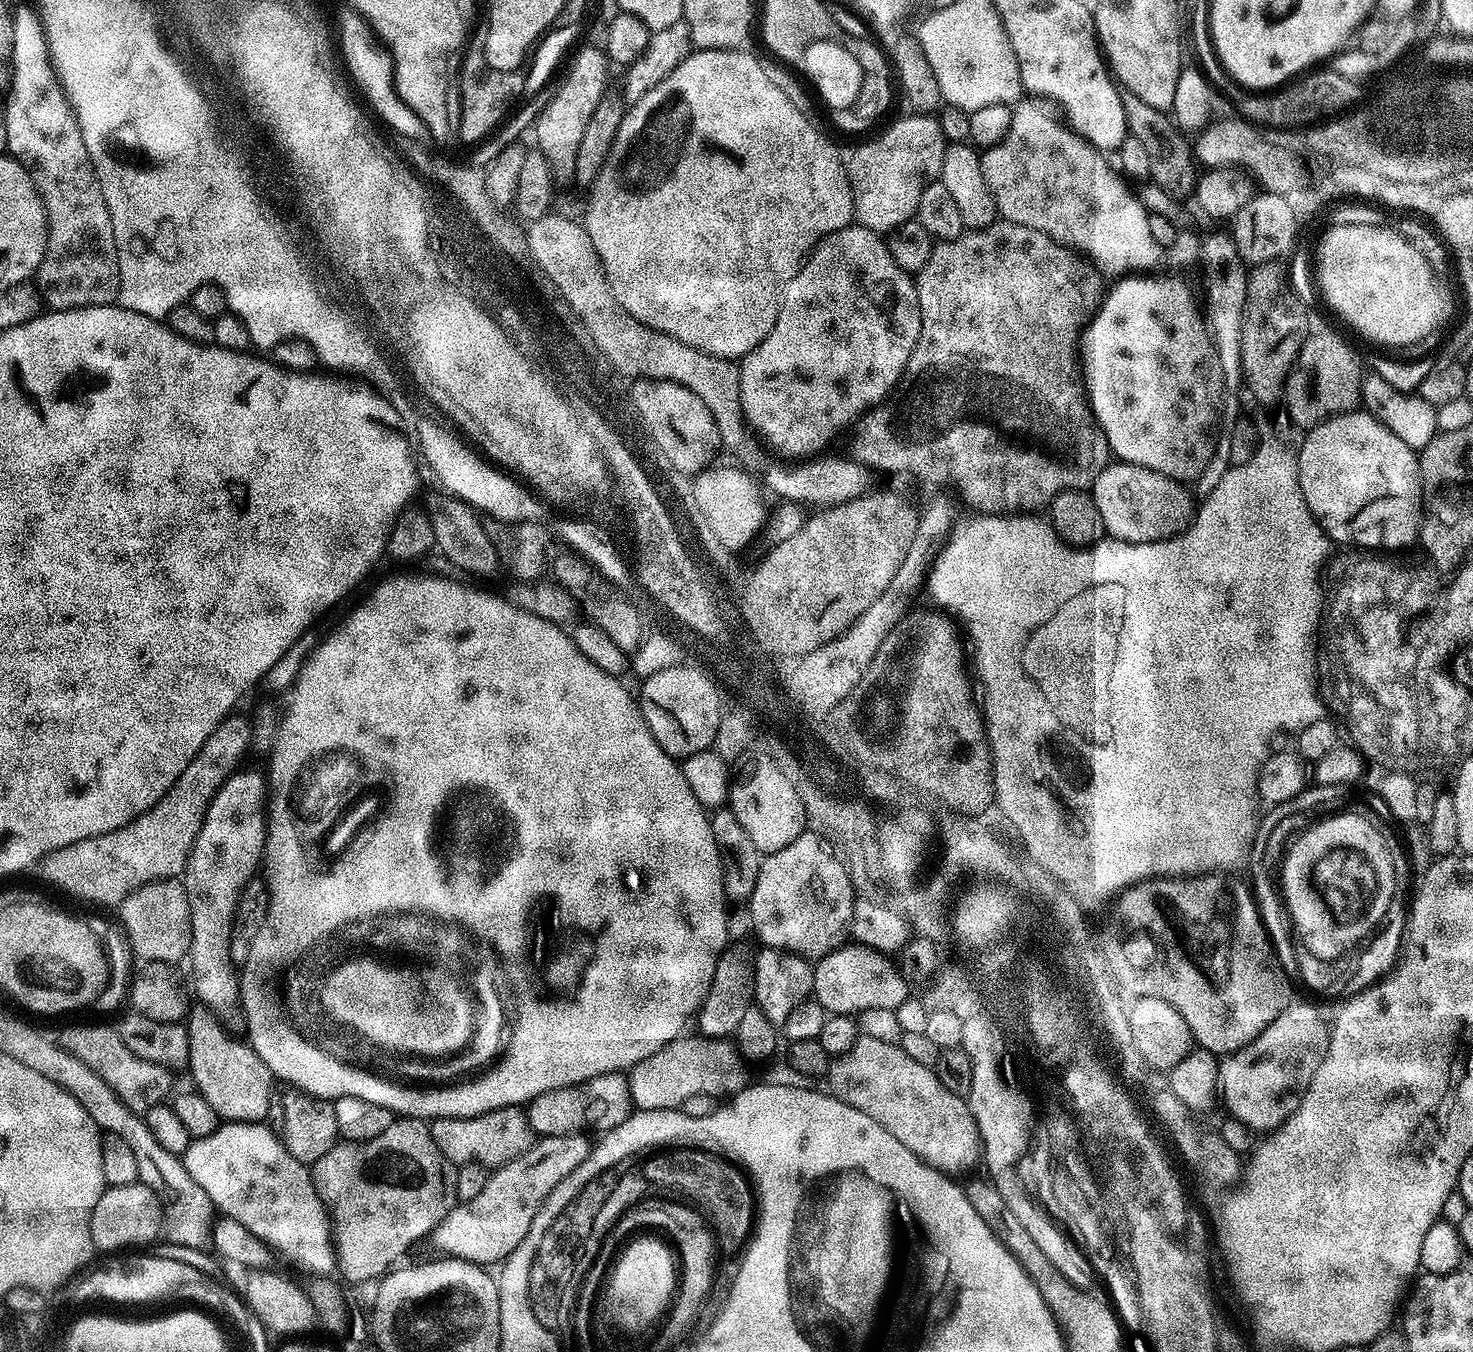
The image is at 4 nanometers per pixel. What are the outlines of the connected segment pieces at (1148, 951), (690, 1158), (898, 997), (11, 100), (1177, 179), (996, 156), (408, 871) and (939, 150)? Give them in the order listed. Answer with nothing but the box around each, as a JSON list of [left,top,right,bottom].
[[1116,871,1293,1054],[648,1152,748,1246],[812,943,909,1014],[2,6,120,312],[1120,91,1198,194],[980,98,1162,278],[239,574,730,1118],[846,115,949,234]]

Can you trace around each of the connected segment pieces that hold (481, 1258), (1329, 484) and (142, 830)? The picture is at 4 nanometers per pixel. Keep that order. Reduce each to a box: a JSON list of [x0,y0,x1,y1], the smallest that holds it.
[[434,1134,589,1266],[1298,410,1424,550],[38,714,253,906]]

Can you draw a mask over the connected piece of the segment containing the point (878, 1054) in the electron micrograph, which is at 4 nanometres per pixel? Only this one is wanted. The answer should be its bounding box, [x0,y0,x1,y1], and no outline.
[826,1034,981,1174]

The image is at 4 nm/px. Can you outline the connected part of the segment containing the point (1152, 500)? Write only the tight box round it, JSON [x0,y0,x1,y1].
[1090,462,1194,544]

